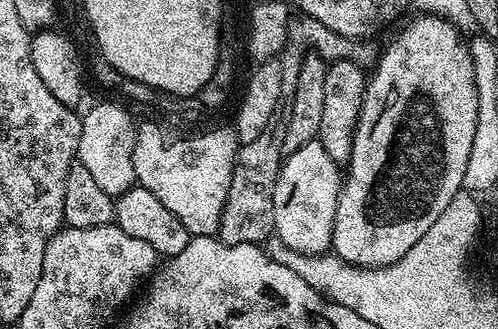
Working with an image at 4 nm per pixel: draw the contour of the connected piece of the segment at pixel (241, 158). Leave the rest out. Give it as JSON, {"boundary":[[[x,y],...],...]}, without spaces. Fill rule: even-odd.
{"boundary":[[[273,128],[266,129],[252,143],[239,144],[234,160],[232,183],[228,187],[228,199],[220,215],[220,227],[217,238],[225,245],[262,245],[270,240],[274,233],[274,208],[272,195],[276,191],[278,171],[282,168],[284,154],[279,138]]]}

